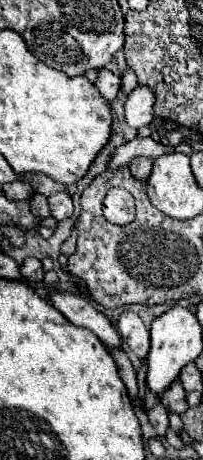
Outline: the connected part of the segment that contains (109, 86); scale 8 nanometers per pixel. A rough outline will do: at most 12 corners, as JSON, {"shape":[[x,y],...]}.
{"shape":[[99,70],[95,88],[107,102],[117,98],[119,80],[115,74]]}

